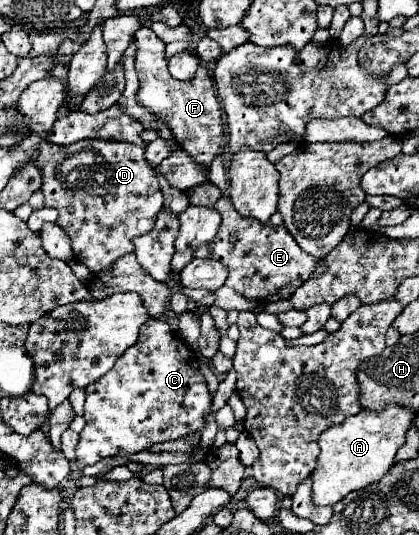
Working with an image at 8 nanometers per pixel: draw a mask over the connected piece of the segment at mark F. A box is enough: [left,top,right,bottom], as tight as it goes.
[135,27,225,165]

